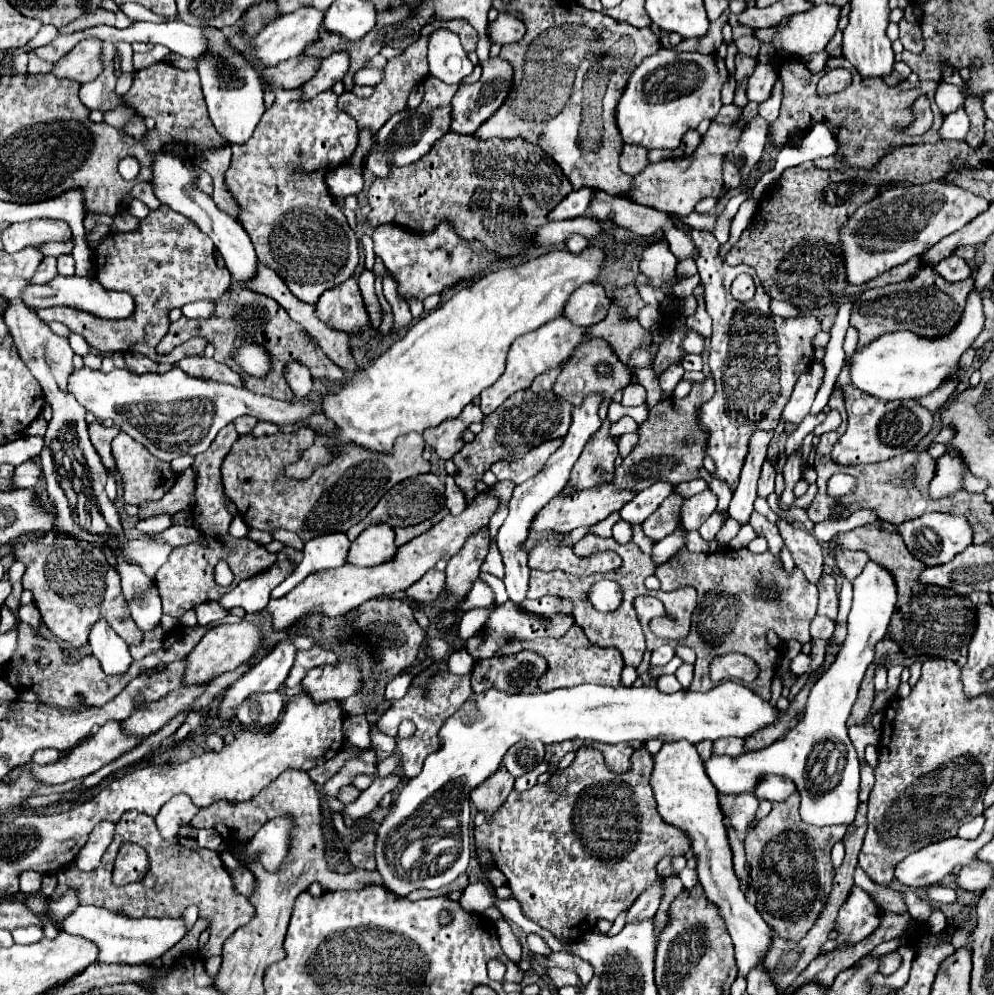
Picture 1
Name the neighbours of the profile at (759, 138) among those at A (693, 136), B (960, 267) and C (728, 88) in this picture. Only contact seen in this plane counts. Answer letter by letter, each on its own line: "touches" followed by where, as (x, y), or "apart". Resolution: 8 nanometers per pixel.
A: apart
B: apart
C: apart

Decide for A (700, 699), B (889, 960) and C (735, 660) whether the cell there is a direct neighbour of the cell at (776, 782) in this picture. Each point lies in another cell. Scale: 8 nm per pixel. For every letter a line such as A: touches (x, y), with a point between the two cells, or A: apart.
A: apart
B: apart
C: apart

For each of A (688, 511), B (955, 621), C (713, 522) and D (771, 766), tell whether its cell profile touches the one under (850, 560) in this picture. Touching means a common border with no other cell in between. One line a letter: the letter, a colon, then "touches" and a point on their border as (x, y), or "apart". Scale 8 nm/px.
A: apart
B: touches (854, 550)
C: apart
D: touches (861, 571)

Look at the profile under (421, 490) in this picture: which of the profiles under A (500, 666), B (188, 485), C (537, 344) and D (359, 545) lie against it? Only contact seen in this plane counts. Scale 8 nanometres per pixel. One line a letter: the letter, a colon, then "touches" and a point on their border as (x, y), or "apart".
A: apart
B: apart
C: apart
D: touches (372, 525)

